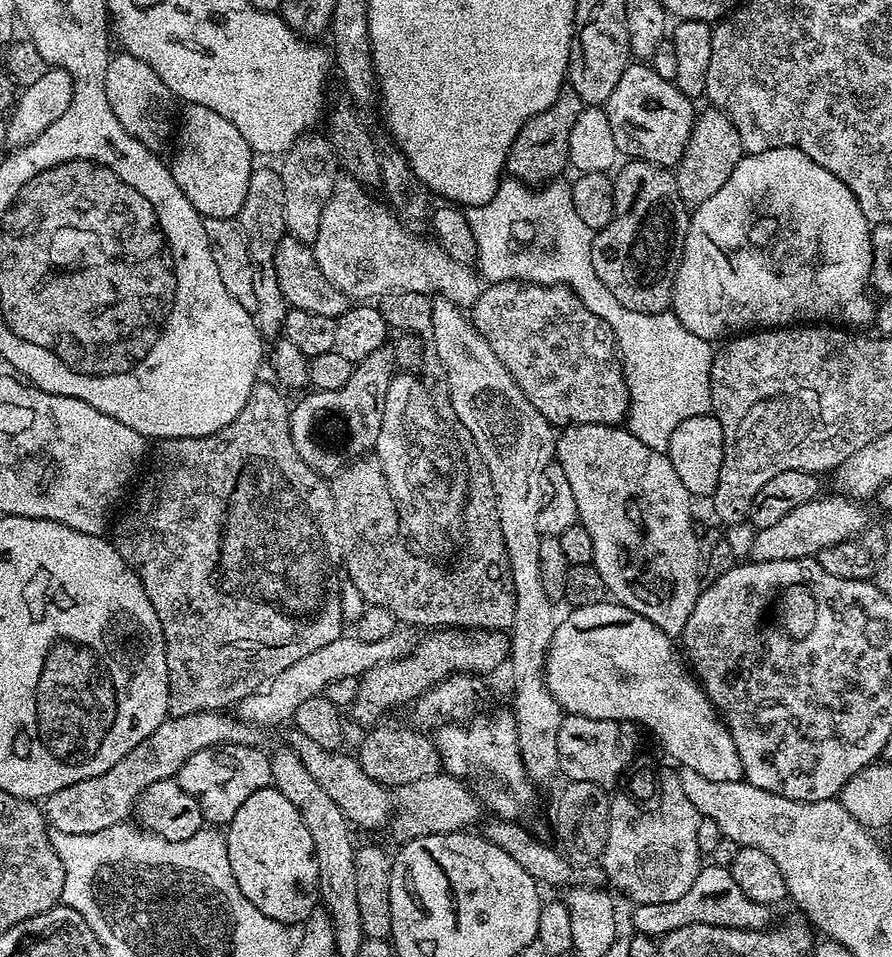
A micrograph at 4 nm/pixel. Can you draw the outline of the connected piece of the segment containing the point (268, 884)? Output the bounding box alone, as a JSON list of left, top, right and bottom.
[226,786,320,926]

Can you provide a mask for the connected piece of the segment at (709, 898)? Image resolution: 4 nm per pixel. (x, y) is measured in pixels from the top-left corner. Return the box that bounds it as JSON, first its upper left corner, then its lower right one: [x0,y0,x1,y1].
[632,863,773,938]

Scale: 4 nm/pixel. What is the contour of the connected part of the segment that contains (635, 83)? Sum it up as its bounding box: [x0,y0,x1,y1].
[606,63,698,169]

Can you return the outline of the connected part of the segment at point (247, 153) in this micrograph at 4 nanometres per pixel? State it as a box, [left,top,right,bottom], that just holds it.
[170,104,254,220]

